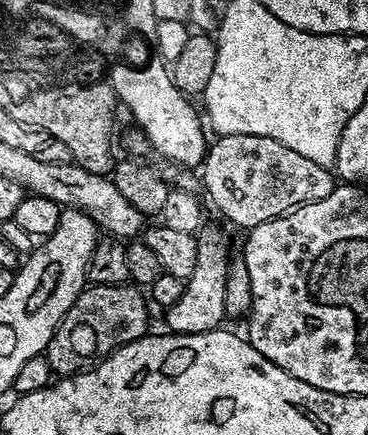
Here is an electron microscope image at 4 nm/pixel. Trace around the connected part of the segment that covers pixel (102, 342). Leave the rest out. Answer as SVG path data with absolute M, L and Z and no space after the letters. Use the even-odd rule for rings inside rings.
M134 284L88 285L77 296L77 300L49 340L45 353L52 371L59 376L78 374L79 371L106 358L120 346L144 337L149 330L147 306L149 307L149 302L144 291Z

